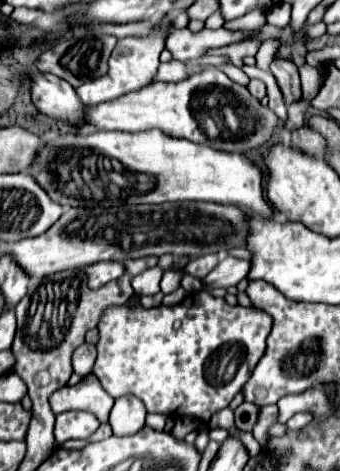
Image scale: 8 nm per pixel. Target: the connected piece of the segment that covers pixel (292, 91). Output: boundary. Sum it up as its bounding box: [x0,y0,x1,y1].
[270,57,302,105]

